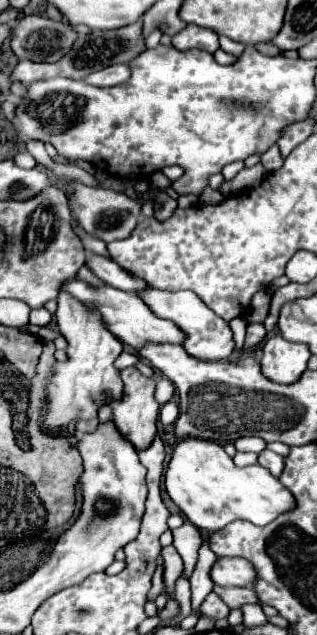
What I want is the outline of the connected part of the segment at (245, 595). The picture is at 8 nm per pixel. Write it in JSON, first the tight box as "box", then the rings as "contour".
{"box":[214,586,258,608],"contour":[[[214,586],[214,592],[228,604],[228,608],[240,608],[246,602],[258,602],[252,588],[222,588]]]}

